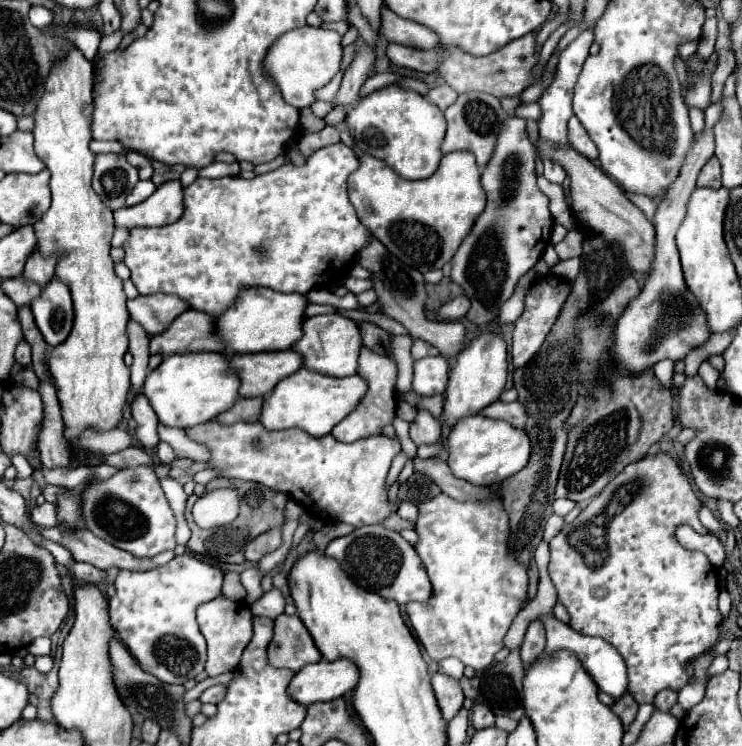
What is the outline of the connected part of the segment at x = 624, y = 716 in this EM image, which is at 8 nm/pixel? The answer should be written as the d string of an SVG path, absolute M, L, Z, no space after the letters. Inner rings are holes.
M625 695L625 697L621 697L611 709L619 715L619 719L623 721L623 727L625 729L629 729L629 725L633 723L633 719L635 719L635 715L637 715L637 701L631 697L631 695Z

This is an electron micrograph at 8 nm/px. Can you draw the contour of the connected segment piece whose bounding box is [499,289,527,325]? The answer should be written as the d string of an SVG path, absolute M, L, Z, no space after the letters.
M519 289L511 295L511 299L507 299L501 309L499 309L499 319L503 325L513 325L517 321L517 317L521 315L523 311L523 305L521 305L521 297L525 297L527 289Z

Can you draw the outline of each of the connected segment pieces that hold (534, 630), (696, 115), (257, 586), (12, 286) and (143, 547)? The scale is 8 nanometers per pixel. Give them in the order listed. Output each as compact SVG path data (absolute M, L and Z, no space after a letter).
M535 619L529 623L521 645L523 665L531 665L539 655L543 655L543 651L545 651L545 629L543 629L543 621Z
M689 107L689 117L691 117L691 127L695 133L703 131L705 123L703 123L703 111L697 109L697 107Z
M251 567L242 573L240 578L247 591L245 602L250 605L263 595L261 588L262 575L257 567Z
M19 275L13 279L5 279L3 291L15 301L17 307L21 307L21 305L29 305L39 295L41 287L35 285L35 281L27 281L23 275Z
M127 467L121 469L117 475L105 481L95 481L87 485L87 489L81 493L83 495L83 519L85 527L95 533L99 539L109 541L111 545L125 549L137 557L153 557L161 551L175 549L175 515L173 509L169 507L169 501L159 485L159 479L153 471L153 467Z

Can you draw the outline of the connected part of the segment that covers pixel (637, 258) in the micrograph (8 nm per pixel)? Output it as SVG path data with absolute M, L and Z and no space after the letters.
M539 139L537 141L539 157L551 159L557 165L561 165L569 179L571 179L571 209L575 215L575 221L583 225L587 231L603 235L607 241L617 241L623 247L623 253L627 257L629 271L641 271L647 273L653 261L653 247L655 247L655 229L651 221L643 215L641 209L637 209L627 197L621 187L617 187L593 161L577 153L573 147L557 147L549 141Z

